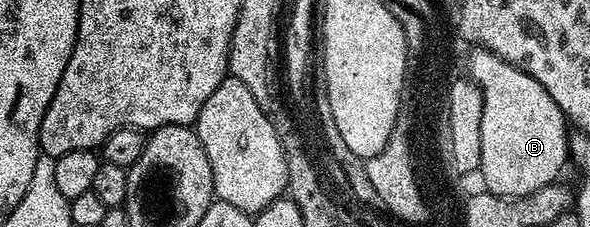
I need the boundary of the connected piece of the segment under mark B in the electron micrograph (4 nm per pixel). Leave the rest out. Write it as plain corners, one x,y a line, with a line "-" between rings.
477,47
468,60
467,75
484,95
482,102
482,158
478,169
482,184
496,196
525,196
542,190
542,186
557,183
560,171
570,160
570,129
564,111
546,94
546,90
530,74
518,70
510,62
498,58
493,52

